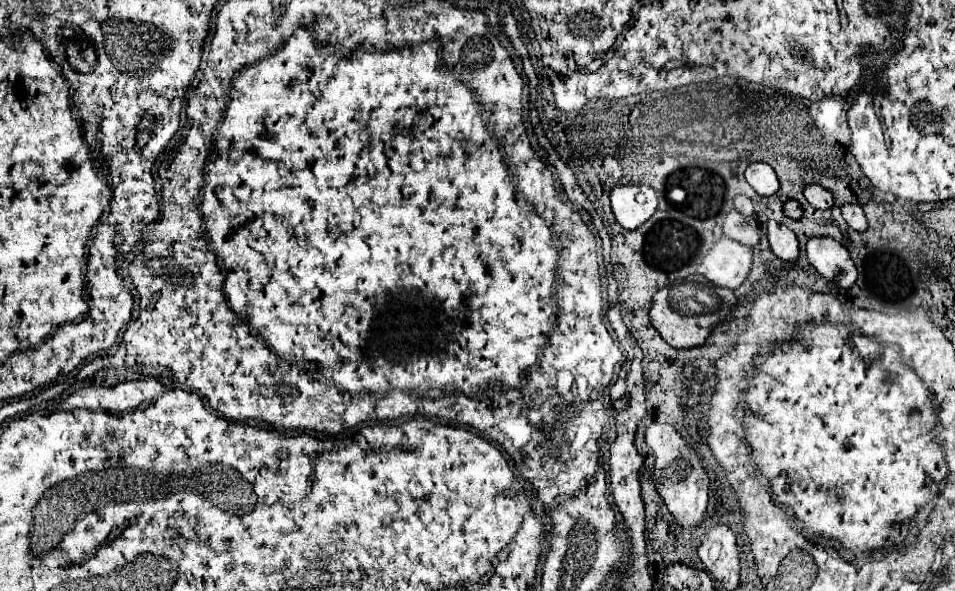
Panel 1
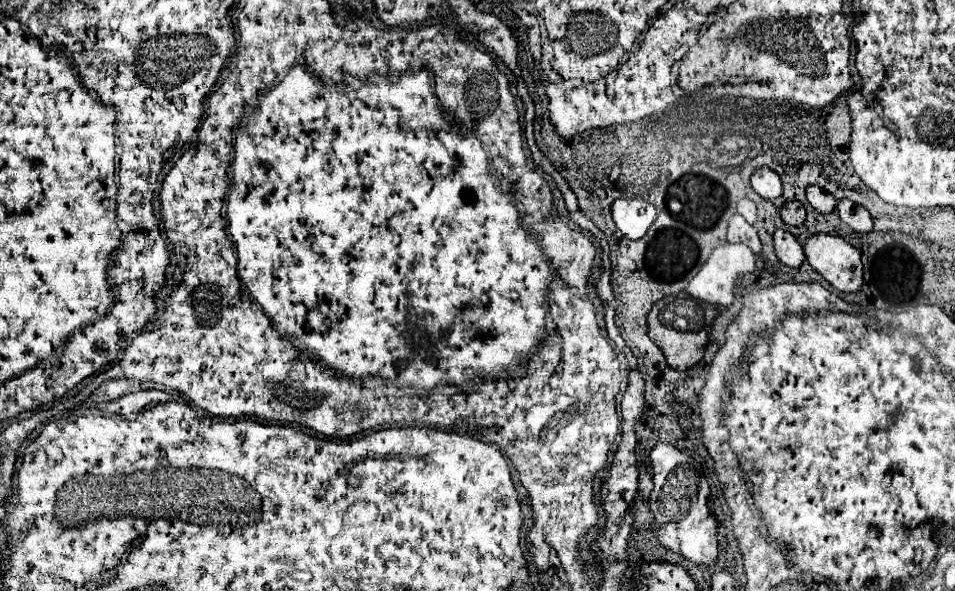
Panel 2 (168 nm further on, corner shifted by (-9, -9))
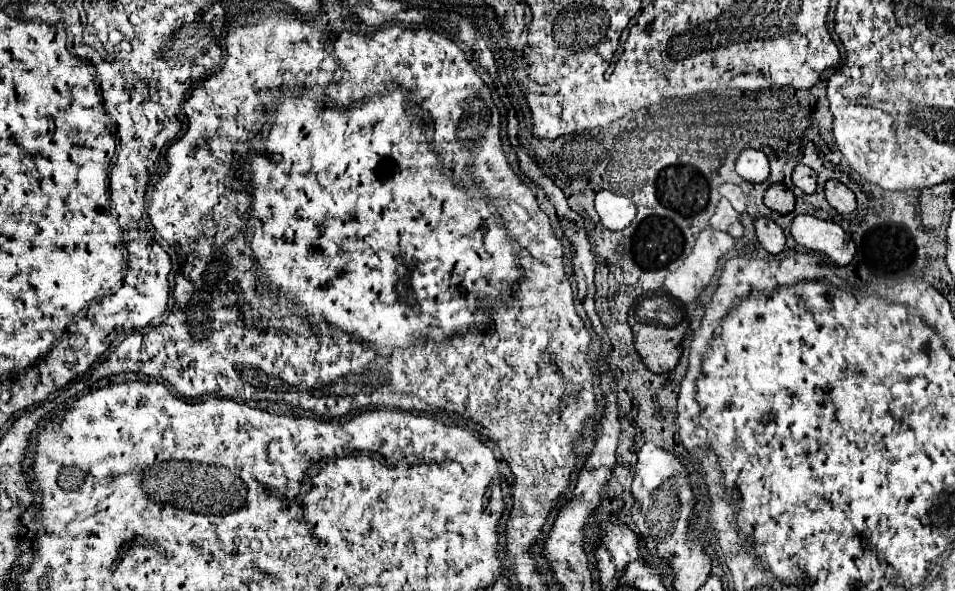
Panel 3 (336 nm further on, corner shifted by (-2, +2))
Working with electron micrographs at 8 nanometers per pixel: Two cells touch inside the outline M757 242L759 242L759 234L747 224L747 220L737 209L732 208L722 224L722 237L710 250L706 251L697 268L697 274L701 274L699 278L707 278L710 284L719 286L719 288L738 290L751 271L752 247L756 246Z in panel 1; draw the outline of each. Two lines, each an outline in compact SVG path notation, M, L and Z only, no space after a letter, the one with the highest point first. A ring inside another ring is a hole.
M734 208L725 217L722 224L722 235L747 247L754 247L759 242L759 234L747 224L747 220Z
M722 235L718 242L706 251L697 268L699 278L707 278L710 284L738 290L752 268L752 247L744 246Z

